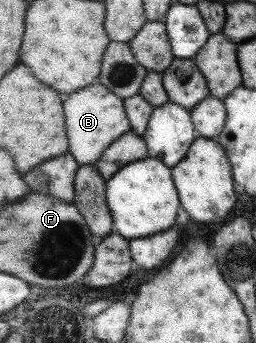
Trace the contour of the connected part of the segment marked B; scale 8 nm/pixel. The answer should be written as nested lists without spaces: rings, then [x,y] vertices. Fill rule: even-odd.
[[[97,82],[95,86],[87,86],[66,95],[64,100],[63,114],[66,117],[67,138],[70,138],[68,153],[74,155],[74,161],[79,166],[97,162],[113,141],[130,130],[124,99]]]

